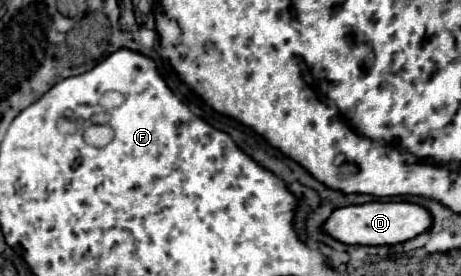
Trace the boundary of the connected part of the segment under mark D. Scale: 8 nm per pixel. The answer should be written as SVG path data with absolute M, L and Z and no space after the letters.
M367 202L355 206L335 208L331 216L321 226L321 232L343 244L361 244L361 246L381 246L381 244L399 244L415 238L431 226L431 214L419 204L411 202Z

